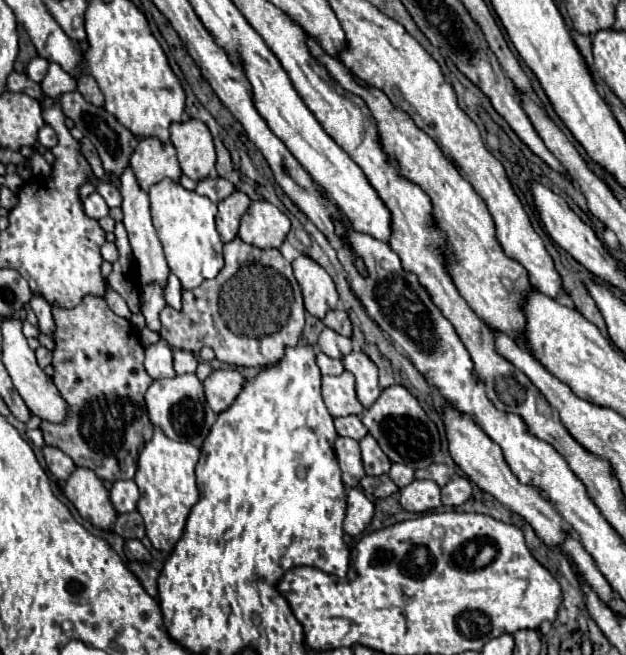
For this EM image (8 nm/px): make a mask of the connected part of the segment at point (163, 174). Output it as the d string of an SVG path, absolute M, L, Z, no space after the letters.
M143 138L139 142L131 158L131 170L143 192L149 192L153 184L165 178L173 180L175 184L181 178L181 168L173 144L163 146L157 142L157 138Z

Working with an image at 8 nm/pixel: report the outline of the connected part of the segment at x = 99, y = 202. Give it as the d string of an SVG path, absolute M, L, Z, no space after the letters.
M97 192L89 194L87 200L83 202L83 206L85 206L85 214L89 218L95 218L95 220L99 220L99 218L103 218L103 216L109 214L109 206L105 204L105 200Z

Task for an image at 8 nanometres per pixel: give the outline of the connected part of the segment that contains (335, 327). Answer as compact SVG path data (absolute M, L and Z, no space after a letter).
M339 308L339 310L329 312L329 314L323 318L323 324L325 324L327 328L331 328L333 332L337 332L337 334L345 336L345 338L351 338L351 336L353 336L351 320L349 320L347 312L345 312L345 310L341 310L341 308Z

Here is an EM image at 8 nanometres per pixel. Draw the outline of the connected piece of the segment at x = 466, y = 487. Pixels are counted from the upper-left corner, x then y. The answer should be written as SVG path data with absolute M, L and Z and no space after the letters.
M453 476L453 480L441 488L443 506L461 506L471 498L471 482L465 476Z

